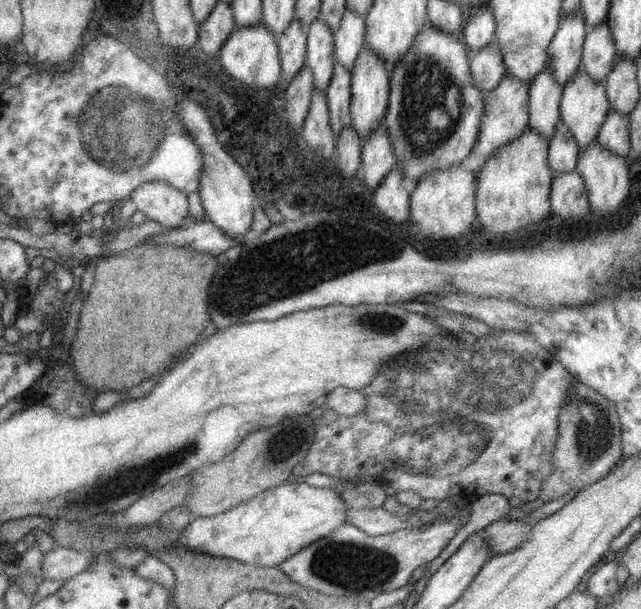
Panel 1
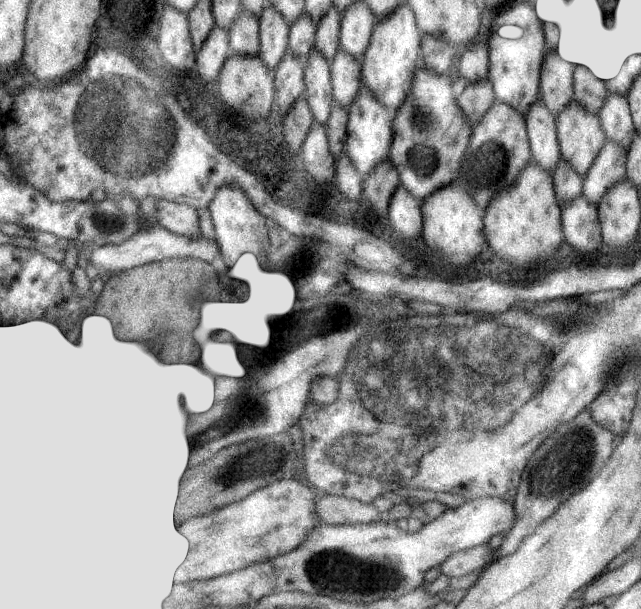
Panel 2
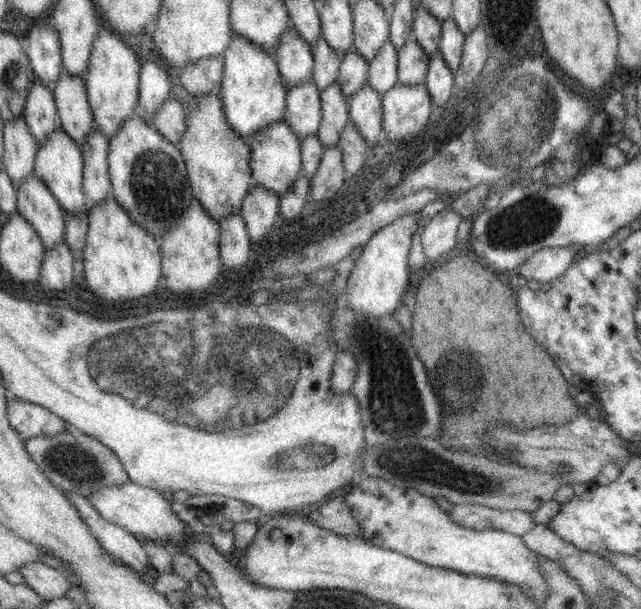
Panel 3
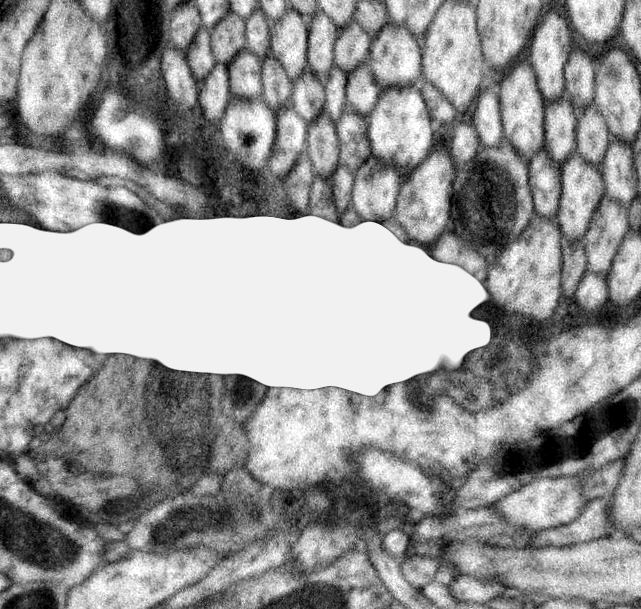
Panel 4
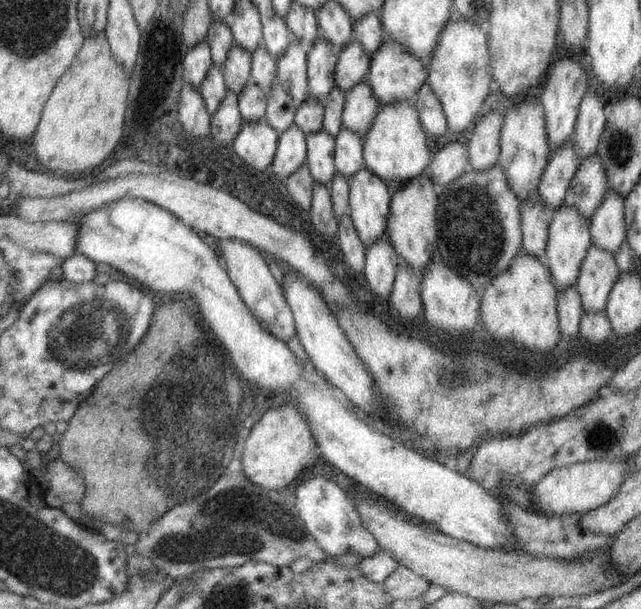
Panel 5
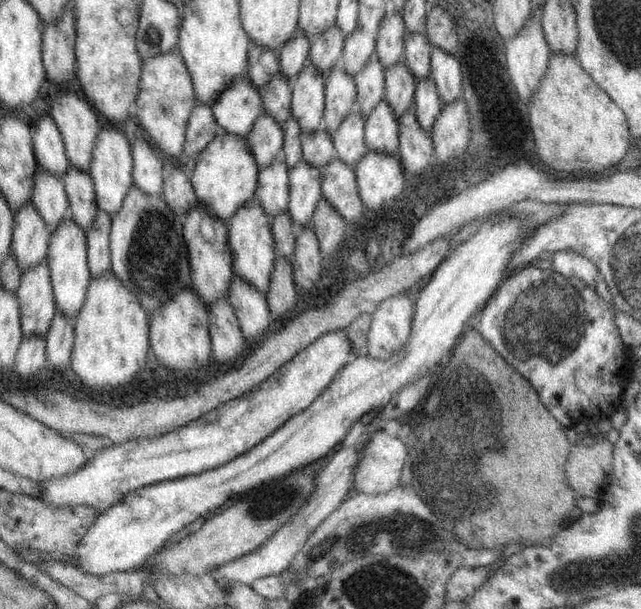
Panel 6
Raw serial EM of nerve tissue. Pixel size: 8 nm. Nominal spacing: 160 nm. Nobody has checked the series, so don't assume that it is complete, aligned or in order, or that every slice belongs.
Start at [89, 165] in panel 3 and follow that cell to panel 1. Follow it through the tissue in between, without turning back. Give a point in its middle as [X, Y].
[546, 94]

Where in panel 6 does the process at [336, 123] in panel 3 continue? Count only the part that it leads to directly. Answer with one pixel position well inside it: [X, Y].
[305, 180]

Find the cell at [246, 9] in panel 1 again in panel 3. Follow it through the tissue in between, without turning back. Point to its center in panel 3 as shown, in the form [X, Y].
[413, 65]

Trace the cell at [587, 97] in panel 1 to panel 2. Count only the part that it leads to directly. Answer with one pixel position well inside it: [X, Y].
[580, 133]

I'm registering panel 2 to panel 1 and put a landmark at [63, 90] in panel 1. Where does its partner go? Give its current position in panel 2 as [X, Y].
[64, 87]

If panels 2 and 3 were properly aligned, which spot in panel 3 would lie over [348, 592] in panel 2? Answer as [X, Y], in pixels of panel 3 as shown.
[284, 598]

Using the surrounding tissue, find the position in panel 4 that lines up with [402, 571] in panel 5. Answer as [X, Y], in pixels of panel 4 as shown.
[395, 559]

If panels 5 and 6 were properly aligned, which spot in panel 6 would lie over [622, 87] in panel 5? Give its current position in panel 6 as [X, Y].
[14, 79]

